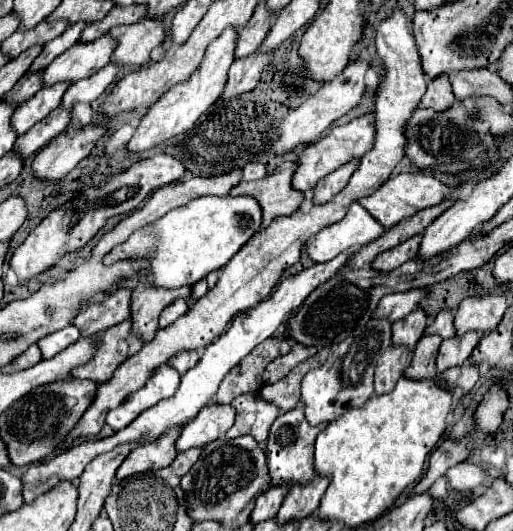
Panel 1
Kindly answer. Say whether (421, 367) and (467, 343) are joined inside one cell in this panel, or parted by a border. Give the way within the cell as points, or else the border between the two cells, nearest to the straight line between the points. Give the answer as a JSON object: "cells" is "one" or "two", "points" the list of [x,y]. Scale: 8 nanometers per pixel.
{"cells":"two","points":[[437,375],[436,360],[443,339]]}

